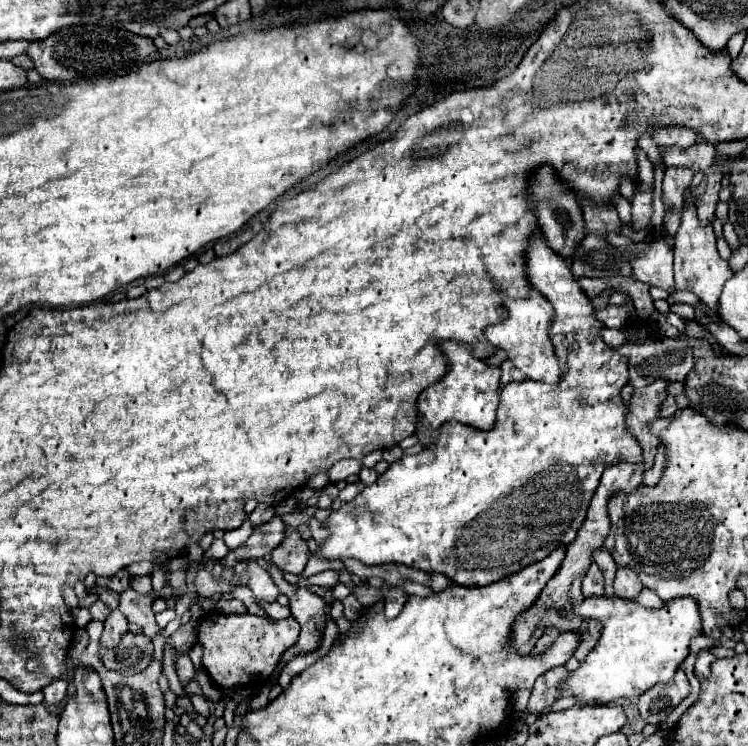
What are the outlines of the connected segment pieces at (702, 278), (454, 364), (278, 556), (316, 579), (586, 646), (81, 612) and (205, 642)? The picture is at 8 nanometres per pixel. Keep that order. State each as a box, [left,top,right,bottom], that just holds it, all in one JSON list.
[[674,192,732,310],[416,340,500,446],[270,526,308,574],[296,570,339,588],[576,622,598,660],[72,609,92,628],[198,612,298,690]]

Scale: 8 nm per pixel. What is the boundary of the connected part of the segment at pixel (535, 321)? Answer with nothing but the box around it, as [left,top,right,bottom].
[484,288,560,384]

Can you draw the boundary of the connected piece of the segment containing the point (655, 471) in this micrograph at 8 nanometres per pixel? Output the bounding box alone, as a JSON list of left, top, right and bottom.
[644,446,664,484]

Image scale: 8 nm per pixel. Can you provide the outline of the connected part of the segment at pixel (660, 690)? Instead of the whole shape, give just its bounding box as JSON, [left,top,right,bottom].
[638,668,690,724]

